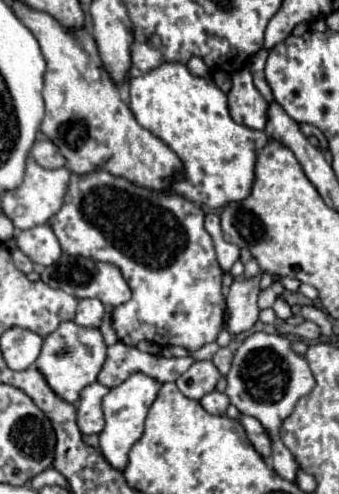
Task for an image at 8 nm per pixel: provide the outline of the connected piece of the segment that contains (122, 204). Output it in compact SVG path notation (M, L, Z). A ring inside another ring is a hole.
M90 172L72 176L64 204L50 226L60 240L62 252L70 256L84 256L94 262L108 262L118 266L126 278L132 298L122 306L110 310L112 328L120 342L136 346L142 340L158 346L182 346L196 352L208 342L214 342L222 330L222 270L216 262L216 252L210 234L204 230L204 210L178 194L156 194L140 188L124 178L108 172Z

